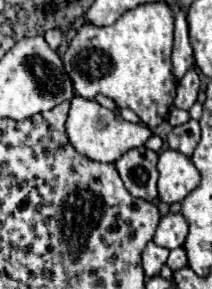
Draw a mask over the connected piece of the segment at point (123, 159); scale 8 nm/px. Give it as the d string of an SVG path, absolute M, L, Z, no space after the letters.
M140 146L140 148L132 148L126 154L122 154L114 162L114 166L116 166L126 190L132 196L154 202L158 198L156 162L158 162L158 154L146 146Z

